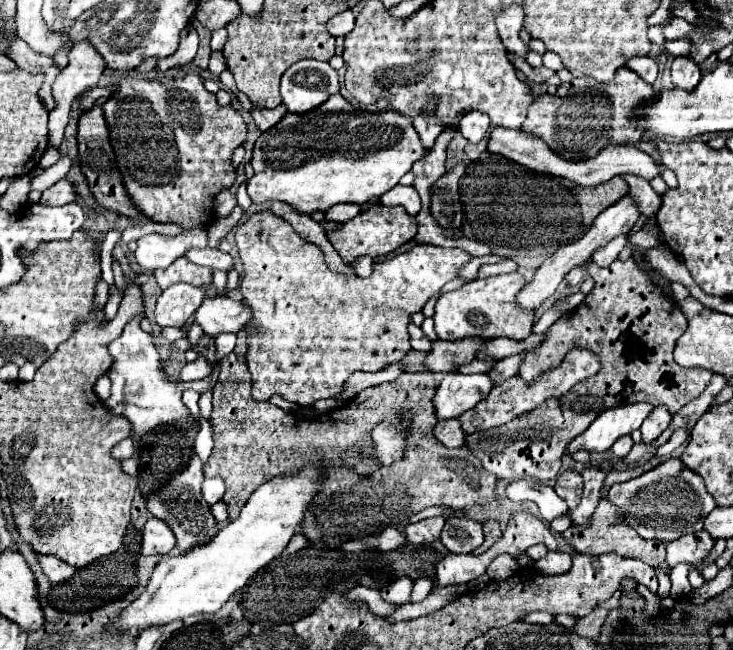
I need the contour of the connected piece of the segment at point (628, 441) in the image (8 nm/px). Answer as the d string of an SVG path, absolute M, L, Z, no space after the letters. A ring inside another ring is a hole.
M626 434L626 436L618 438L618 442L612 446L612 454L614 454L616 458L624 458L624 456L630 452L632 446L634 446L634 442L632 442L632 438Z

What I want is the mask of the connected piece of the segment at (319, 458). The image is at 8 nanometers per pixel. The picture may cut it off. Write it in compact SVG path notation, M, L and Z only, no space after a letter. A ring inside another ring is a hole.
M232 352L220 358L220 376L218 376L218 384L214 386L214 400L212 400L212 414L210 414L210 424L214 428L214 448L212 448L208 466L204 466L204 474L206 478L220 476L226 482L224 502L228 504L228 518L234 520L238 518L244 502L262 482L268 482L270 478L278 474L288 474L290 470L296 470L298 466L304 466L306 462L322 462L330 466L330 472L332 472L330 482L326 482L324 494L320 494L320 500L316 502L316 506L306 514L306 522L300 530L312 542L324 542L330 548L342 544L344 540L378 534L378 530L406 522L412 514L420 512L426 506L442 504L442 506L454 506L454 508L470 508L474 502L488 504L494 500L496 476L486 474L478 458L468 448L446 448L446 446L440 446L440 442L434 438L432 428L439 422L434 414L434 404L432 404L434 390L436 390L436 376L432 372L414 372L414 374L404 372L394 382L384 382L380 386L366 388L346 406L326 412L318 416L318 420L310 420L310 418L296 416L292 412L284 412L278 406L268 404L268 402L264 404L254 402L250 396L250 372L246 366L246 358ZM408 410L414 414L414 426L408 436L410 440L408 440L406 458L388 468L376 466L376 460L372 456L374 450L370 450L372 428L384 418L390 418L390 416L396 416L398 412L408 412Z

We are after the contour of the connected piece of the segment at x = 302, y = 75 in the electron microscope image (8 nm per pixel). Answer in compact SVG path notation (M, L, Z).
M300 60L282 76L282 100L292 114L306 114L340 92L338 72L320 60Z

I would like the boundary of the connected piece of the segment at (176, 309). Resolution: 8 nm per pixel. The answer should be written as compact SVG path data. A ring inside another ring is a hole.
M174 284L170 290L162 290L156 304L156 324L166 326L184 326L188 318L198 310L204 300L204 292L196 286Z

